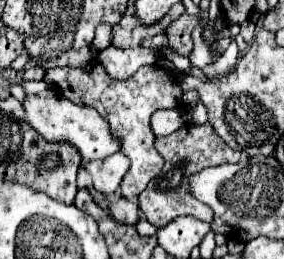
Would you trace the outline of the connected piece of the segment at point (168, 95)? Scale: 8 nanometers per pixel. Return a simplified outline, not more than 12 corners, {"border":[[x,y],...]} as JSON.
{"border":[[101,63],[47,69],[43,81],[95,107],[131,167],[119,187],[137,197],[161,173],[149,117],[183,91],[157,65],[125,81]]}

